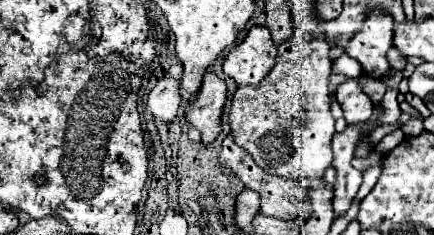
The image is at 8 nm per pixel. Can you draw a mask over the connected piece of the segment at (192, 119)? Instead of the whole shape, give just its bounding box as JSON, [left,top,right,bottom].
[186,72,226,144]

